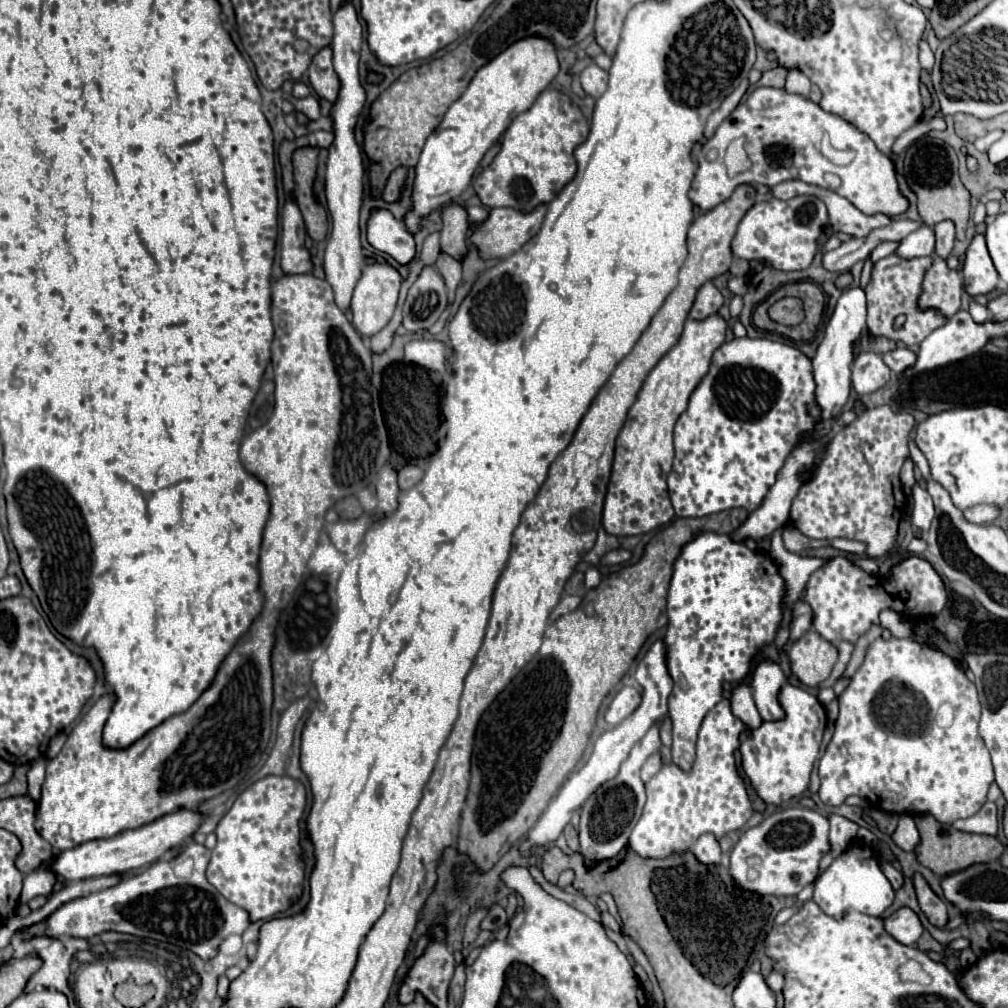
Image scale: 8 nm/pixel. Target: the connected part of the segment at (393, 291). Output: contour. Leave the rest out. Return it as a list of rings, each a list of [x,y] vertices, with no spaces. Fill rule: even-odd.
[[[373,263],[373,265],[363,267],[363,275],[361,275],[359,283],[355,285],[353,299],[351,299],[353,327],[357,329],[357,333],[363,339],[373,337],[375,333],[379,333],[389,323],[389,319],[393,315],[393,309],[397,305],[399,287],[401,287],[401,275],[395,267],[391,267],[387,263]]]

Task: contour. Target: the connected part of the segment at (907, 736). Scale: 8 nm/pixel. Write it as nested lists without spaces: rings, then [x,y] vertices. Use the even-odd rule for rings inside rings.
[[[913,637],[875,639],[867,647],[863,665],[839,697],[835,733],[819,761],[821,801],[843,805],[849,795],[859,795],[881,811],[929,813],[939,823],[975,815],[985,805],[987,789],[993,783],[991,757],[977,729],[979,715],[981,705],[975,685],[947,653],[917,643]]]

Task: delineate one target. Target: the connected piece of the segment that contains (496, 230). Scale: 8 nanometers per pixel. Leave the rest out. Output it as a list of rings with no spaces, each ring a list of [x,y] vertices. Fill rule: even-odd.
[[[537,205],[531,213],[519,213],[511,207],[497,207],[489,213],[487,221],[475,227],[471,243],[481,257],[509,257],[519,251],[543,223],[547,205]]]

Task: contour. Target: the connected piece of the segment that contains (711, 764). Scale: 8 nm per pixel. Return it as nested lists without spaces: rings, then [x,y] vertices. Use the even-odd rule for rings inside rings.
[[[723,699],[705,715],[699,727],[697,753],[691,771],[687,773],[673,763],[663,765],[663,769],[645,783],[647,803],[629,837],[629,847],[639,857],[665,859],[671,853],[685,853],[703,833],[713,833],[721,839],[729,831],[741,829],[751,819],[753,803],[735,761],[741,735],[751,735],[751,727],[735,717],[729,699]]]

